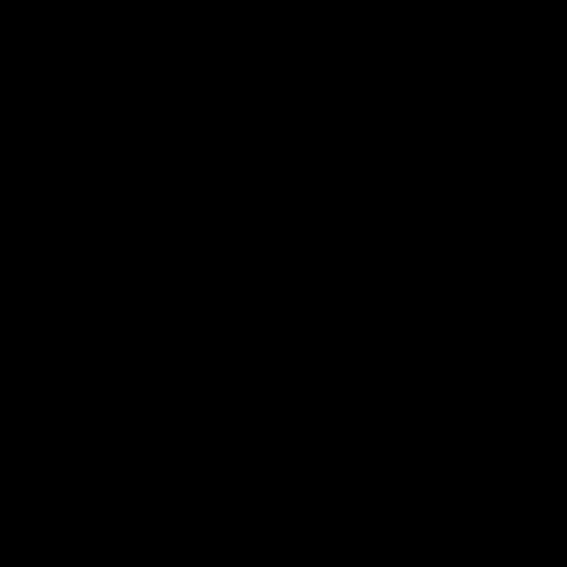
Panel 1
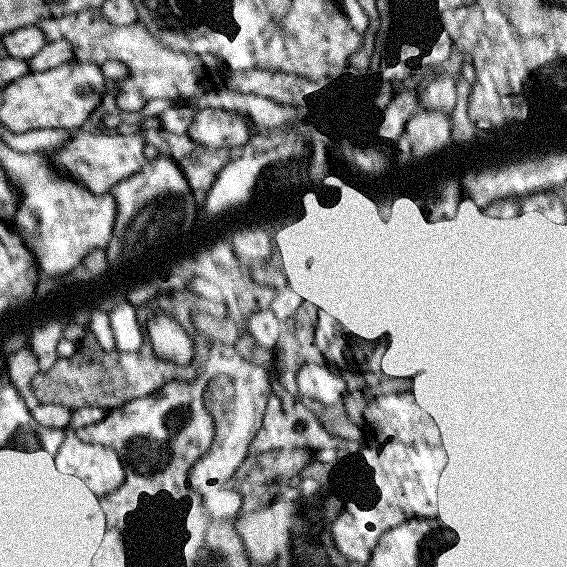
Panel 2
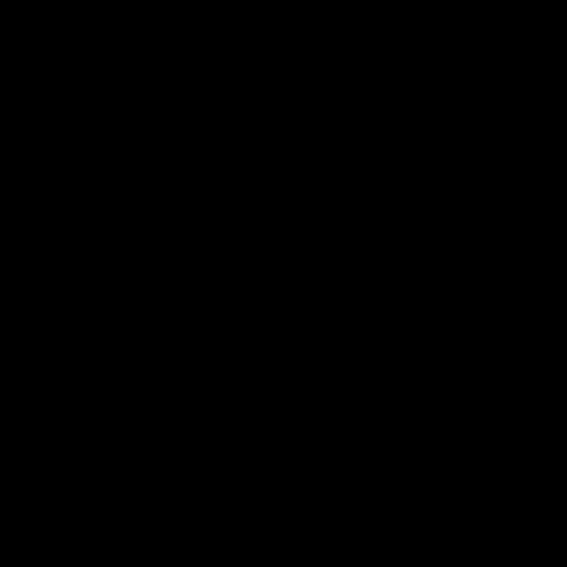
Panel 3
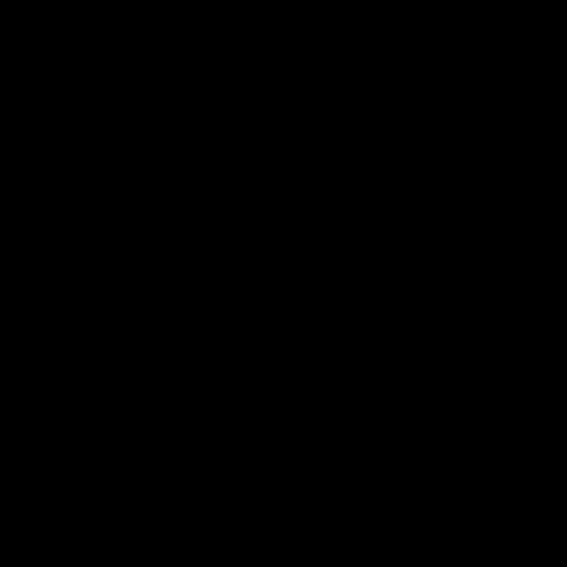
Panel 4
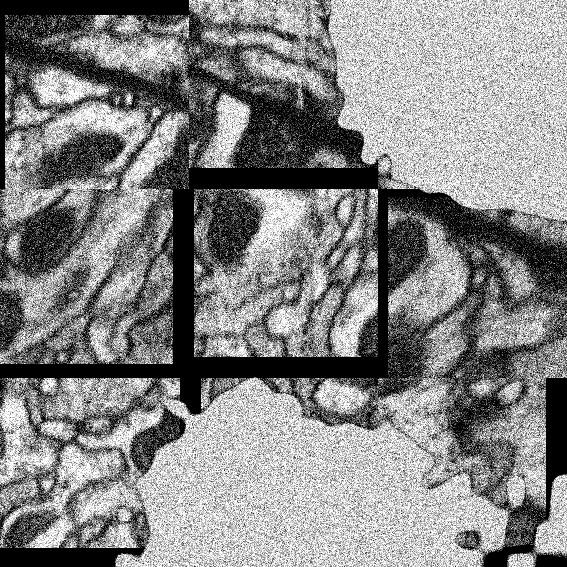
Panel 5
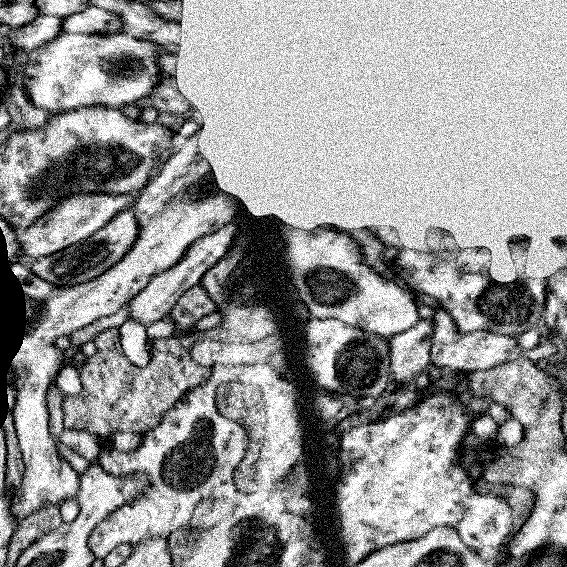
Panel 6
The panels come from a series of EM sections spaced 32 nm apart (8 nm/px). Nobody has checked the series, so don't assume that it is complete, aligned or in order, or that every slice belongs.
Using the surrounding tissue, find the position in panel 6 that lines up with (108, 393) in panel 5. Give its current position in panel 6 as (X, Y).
(131, 400)

